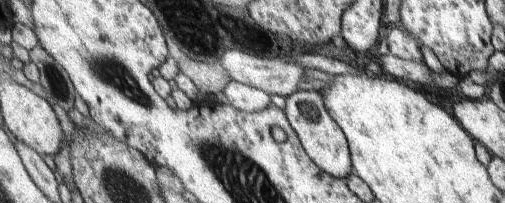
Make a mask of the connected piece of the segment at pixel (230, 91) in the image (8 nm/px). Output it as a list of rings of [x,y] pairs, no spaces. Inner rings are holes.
[[[238,81],[230,82],[223,94],[230,105],[244,112],[262,112],[272,105],[267,92]]]

